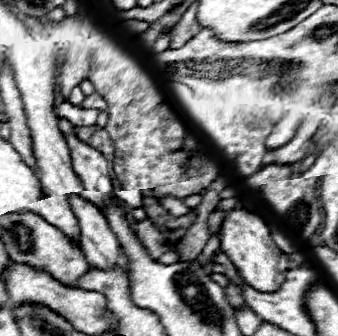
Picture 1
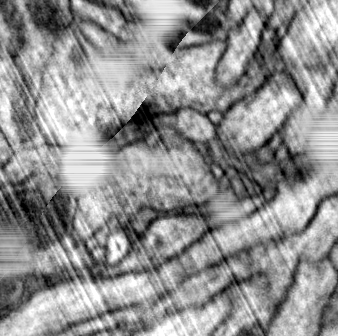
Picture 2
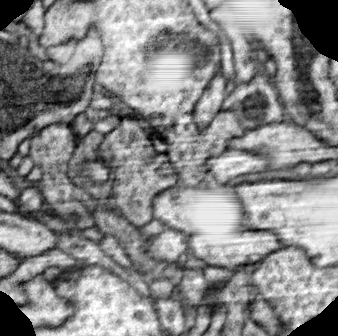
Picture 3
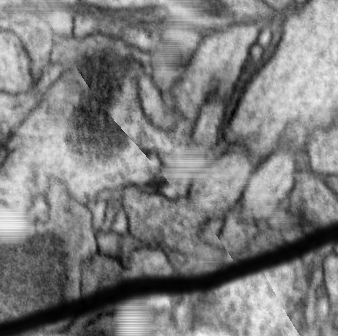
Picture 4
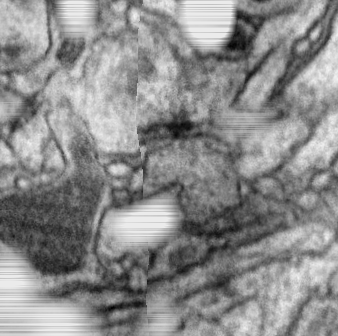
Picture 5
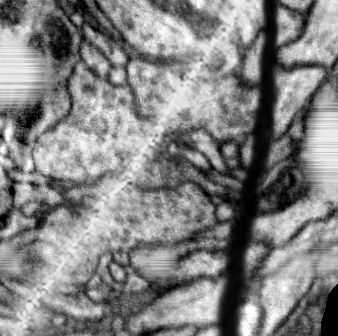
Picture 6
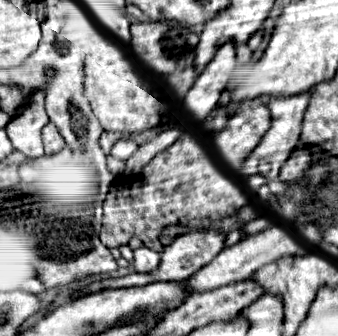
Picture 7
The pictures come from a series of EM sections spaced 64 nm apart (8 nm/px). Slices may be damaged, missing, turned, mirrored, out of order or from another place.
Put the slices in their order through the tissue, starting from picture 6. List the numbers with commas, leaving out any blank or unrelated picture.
6, 1, 2, 7, 5, 3, 4

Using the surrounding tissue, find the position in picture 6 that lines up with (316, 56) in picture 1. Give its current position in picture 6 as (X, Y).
(30, 25)

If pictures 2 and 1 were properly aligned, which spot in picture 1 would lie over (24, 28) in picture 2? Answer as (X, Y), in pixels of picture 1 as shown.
(273, 63)

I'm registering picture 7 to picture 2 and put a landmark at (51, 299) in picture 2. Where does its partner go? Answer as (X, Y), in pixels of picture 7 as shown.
(78, 311)

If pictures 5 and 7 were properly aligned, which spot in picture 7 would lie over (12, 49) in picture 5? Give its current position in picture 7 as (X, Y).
(2, 44)

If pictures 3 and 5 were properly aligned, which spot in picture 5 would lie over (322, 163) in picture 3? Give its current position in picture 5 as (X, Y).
(314, 27)

